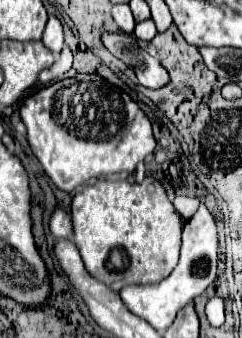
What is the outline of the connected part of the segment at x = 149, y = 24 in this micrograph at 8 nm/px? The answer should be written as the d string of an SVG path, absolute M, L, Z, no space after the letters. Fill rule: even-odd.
M152 19L138 23L138 25L136 25L136 29L134 29L134 37L136 37L136 39L140 39L140 41L150 41L156 33L158 33L158 31L156 31L156 25L154 25L154 21L152 21Z

